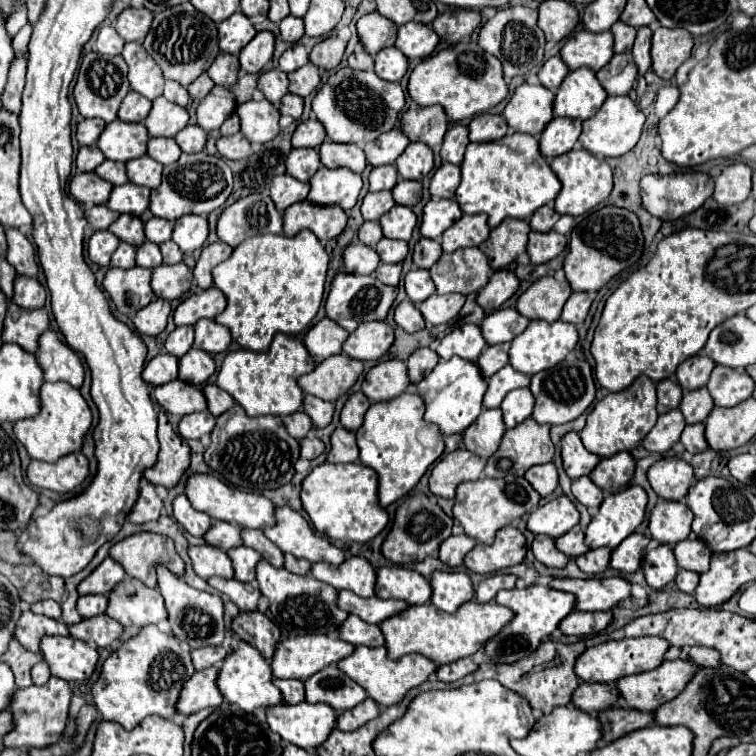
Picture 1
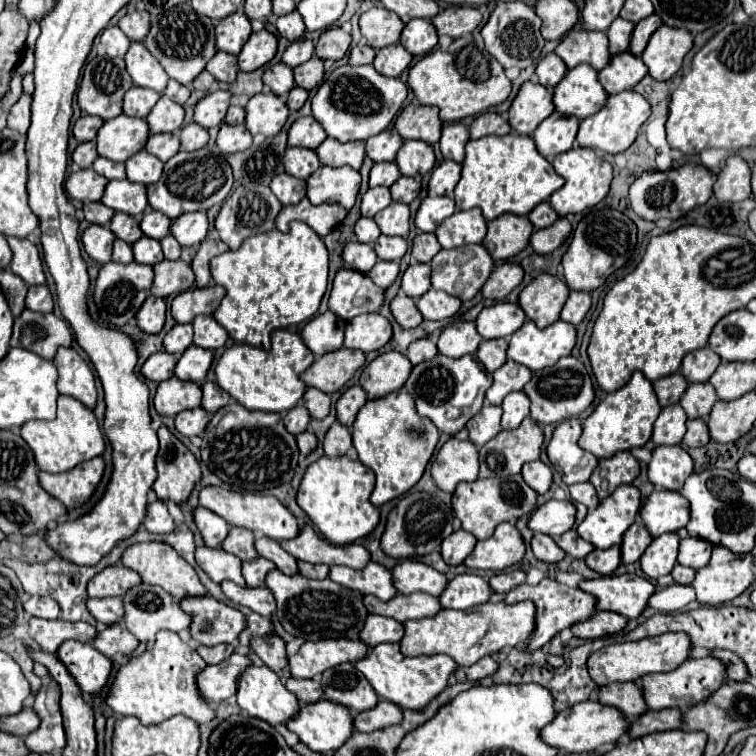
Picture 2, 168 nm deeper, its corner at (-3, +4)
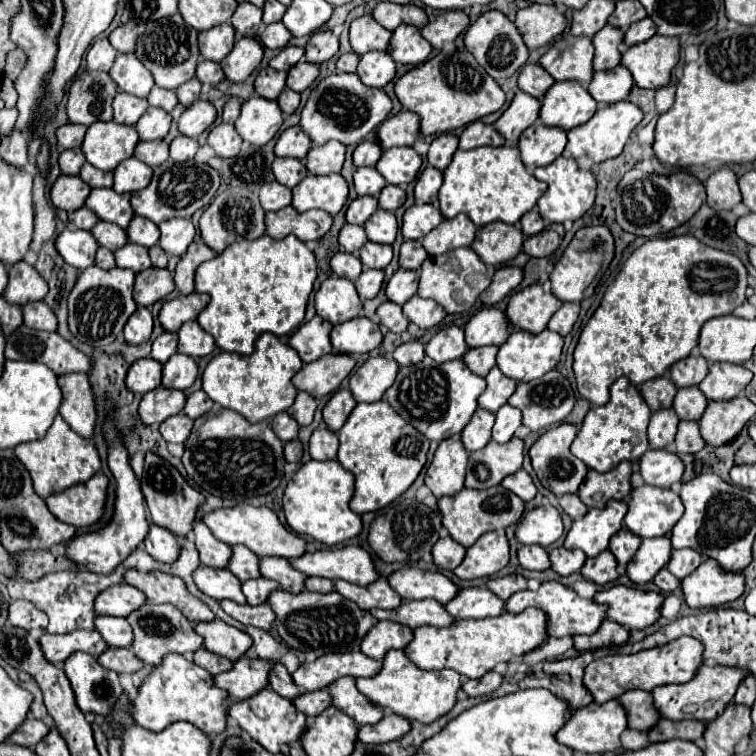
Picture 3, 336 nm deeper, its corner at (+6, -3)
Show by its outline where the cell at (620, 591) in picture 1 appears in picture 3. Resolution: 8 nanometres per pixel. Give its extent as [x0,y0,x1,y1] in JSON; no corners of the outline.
[594,586,664,630]

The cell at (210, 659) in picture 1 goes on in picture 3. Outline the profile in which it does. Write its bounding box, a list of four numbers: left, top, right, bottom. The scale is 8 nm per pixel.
[194,648,232,674]

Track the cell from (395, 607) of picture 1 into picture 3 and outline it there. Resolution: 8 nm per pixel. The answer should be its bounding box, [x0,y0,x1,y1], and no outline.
[372,600,454,630]

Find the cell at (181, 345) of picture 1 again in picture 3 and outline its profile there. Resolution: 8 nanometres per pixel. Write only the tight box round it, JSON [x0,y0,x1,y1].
[152,332,176,364]

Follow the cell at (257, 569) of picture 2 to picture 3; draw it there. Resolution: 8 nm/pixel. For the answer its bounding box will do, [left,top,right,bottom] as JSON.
[242,578,280,606]

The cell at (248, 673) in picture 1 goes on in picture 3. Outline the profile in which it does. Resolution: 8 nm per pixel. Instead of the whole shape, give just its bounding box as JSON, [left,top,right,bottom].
[228,688,306,754]

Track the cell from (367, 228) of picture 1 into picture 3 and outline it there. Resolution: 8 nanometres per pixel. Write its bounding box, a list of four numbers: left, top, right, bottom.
[338,224,366,254]

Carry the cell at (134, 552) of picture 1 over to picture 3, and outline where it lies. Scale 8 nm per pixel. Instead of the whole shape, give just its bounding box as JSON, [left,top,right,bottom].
[124,570,216,622]

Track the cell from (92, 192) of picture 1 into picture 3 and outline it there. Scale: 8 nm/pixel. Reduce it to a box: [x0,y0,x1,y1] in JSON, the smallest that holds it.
[50,176,90,212]

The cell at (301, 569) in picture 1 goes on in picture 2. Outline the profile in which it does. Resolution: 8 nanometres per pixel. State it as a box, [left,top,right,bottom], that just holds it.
[297,561,329,579]

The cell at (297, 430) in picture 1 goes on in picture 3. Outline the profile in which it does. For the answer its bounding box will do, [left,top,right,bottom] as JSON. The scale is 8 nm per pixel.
[272,412,298,442]

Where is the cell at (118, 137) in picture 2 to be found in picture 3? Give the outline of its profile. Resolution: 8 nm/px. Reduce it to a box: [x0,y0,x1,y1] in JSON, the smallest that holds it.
[82,122,138,170]

